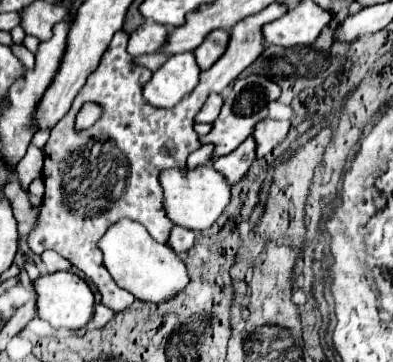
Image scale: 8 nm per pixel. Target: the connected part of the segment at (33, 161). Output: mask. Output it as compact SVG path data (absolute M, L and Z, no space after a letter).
M29 145L23 159L16 166L19 181L23 189L29 193L30 183L41 176L43 153L41 149Z

